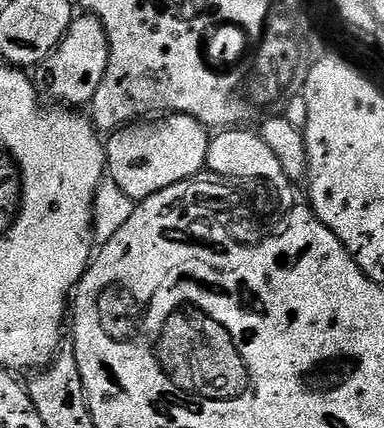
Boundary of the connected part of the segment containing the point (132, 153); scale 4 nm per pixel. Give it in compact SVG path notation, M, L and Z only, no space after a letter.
M173 113L128 123L106 138L106 172L137 203L170 185L190 182L207 164L208 130L189 115Z

